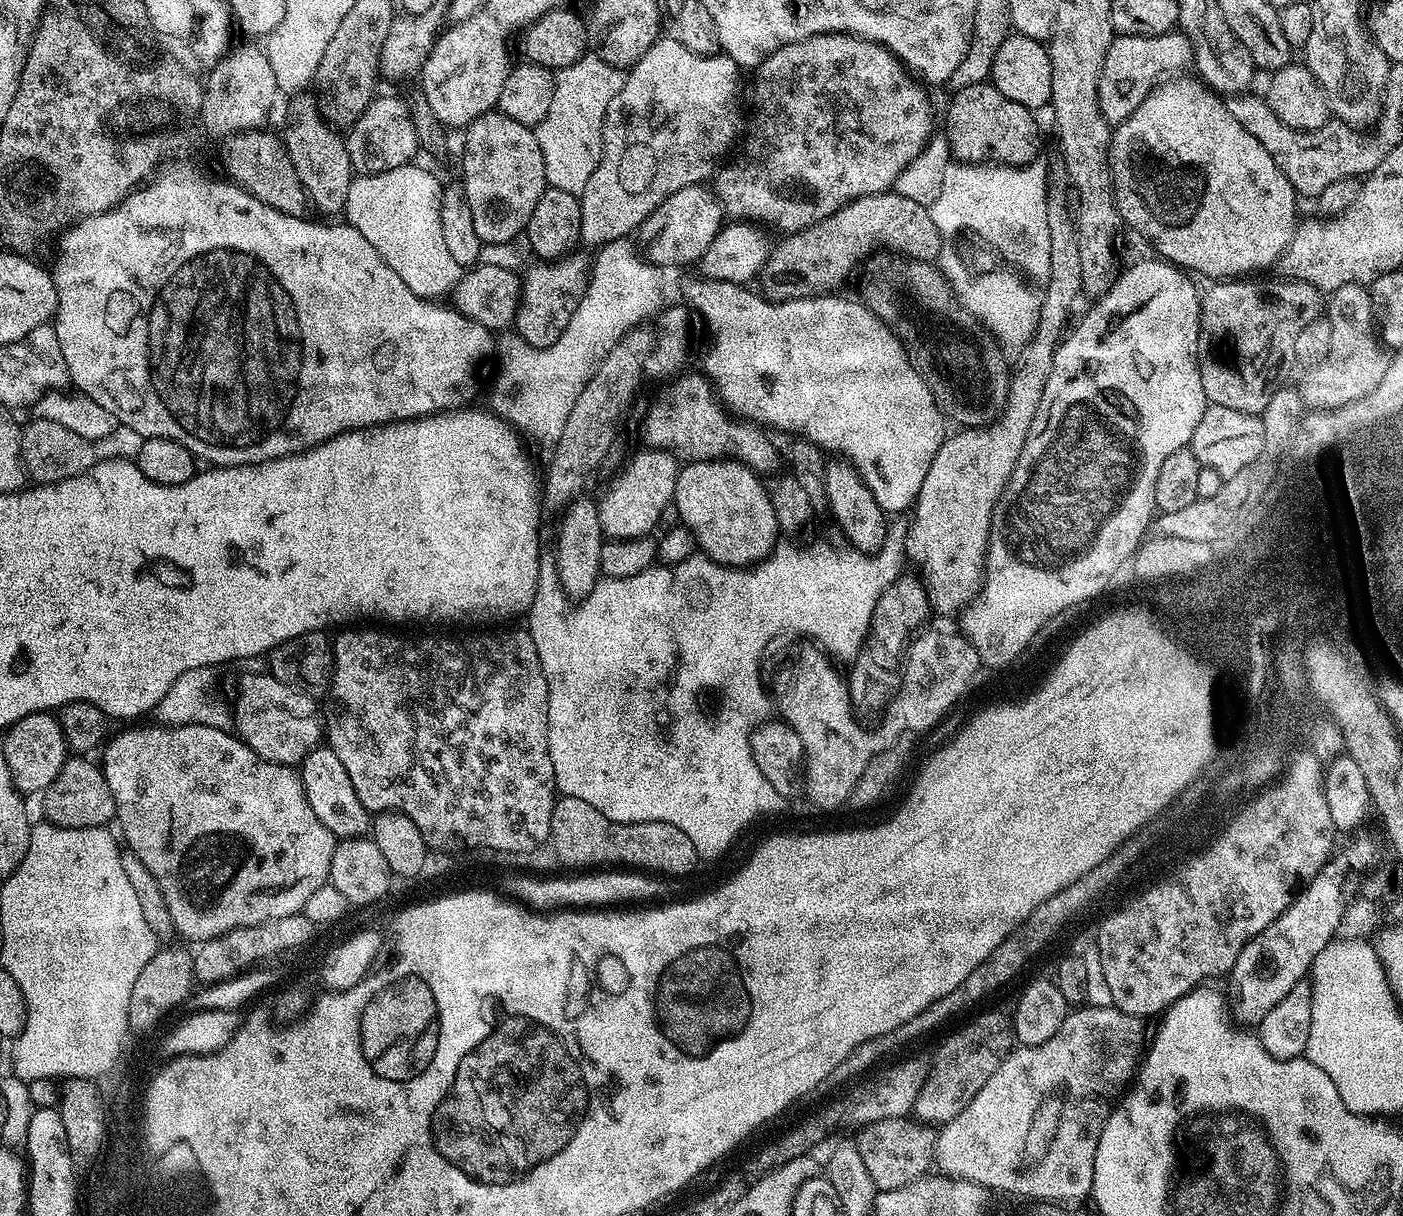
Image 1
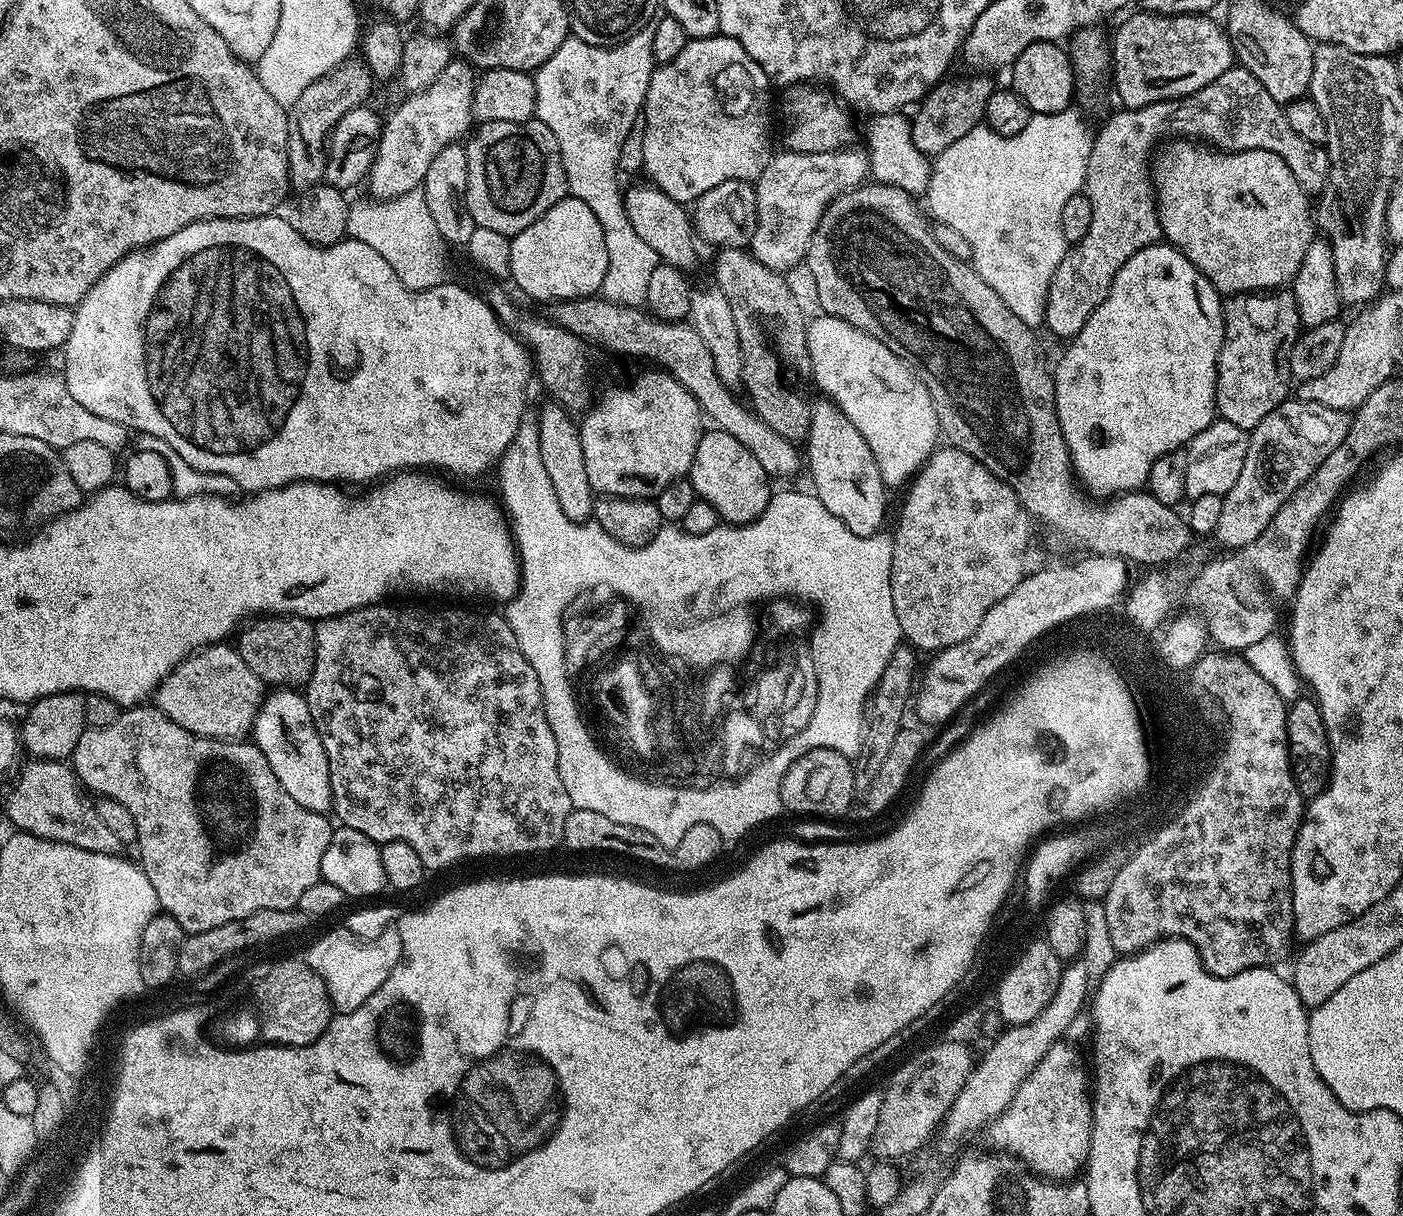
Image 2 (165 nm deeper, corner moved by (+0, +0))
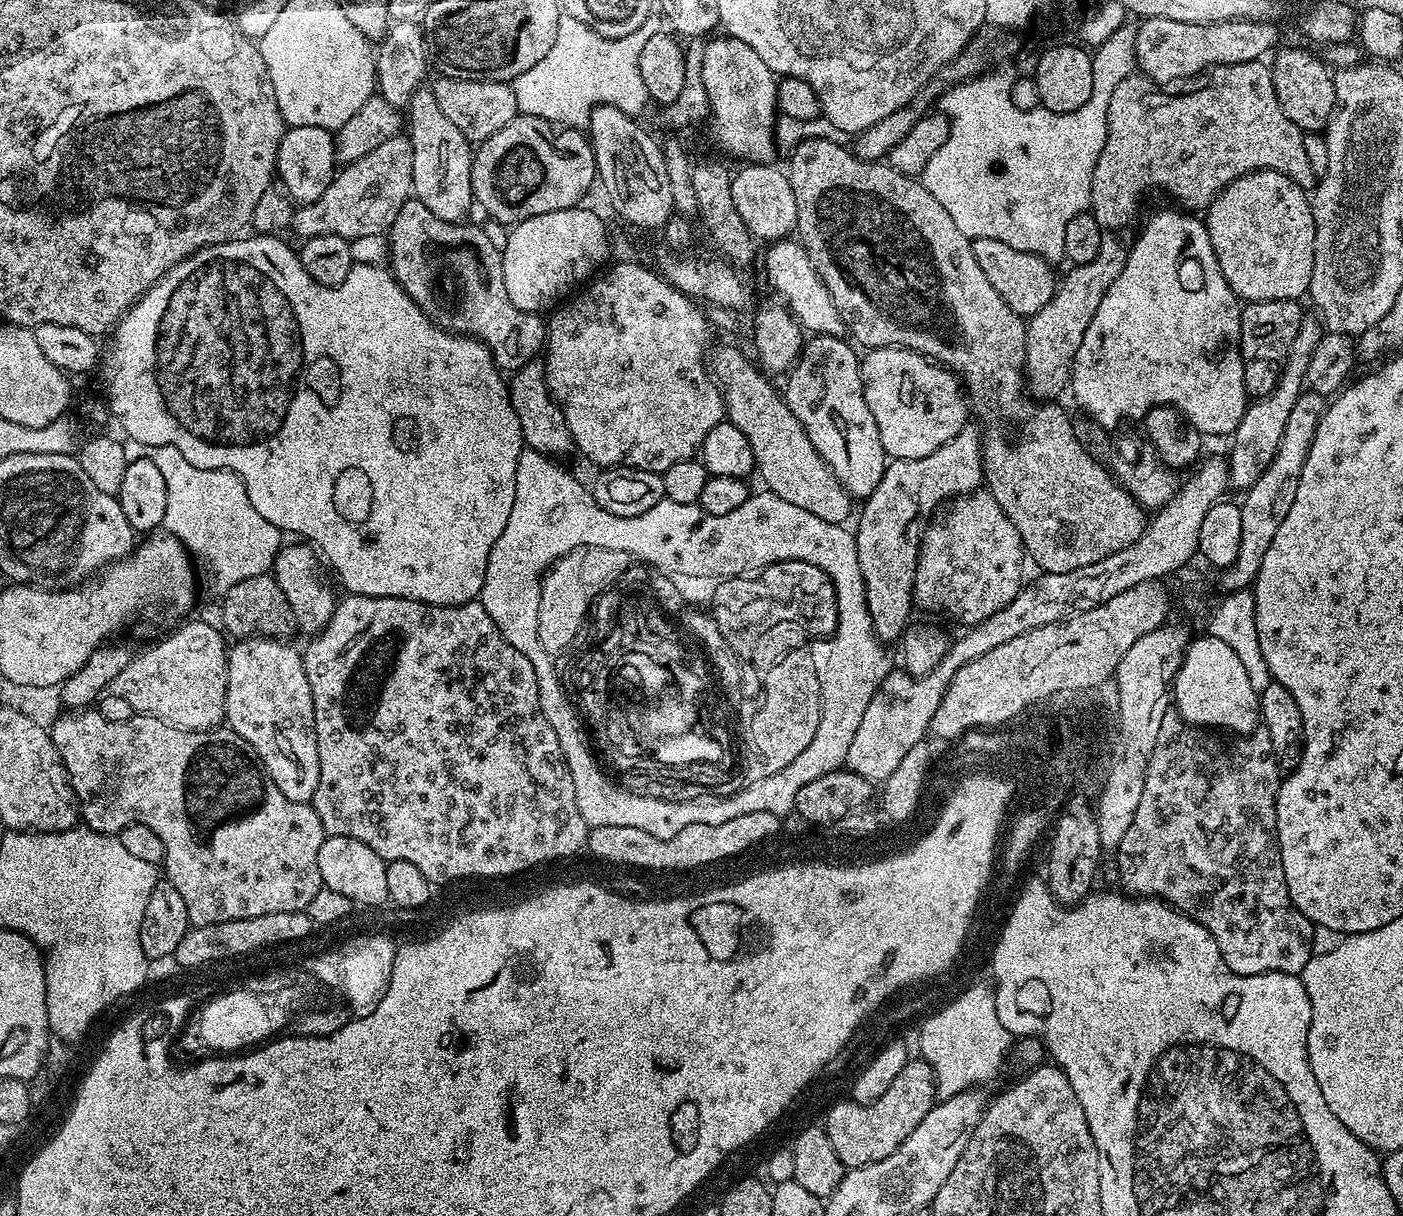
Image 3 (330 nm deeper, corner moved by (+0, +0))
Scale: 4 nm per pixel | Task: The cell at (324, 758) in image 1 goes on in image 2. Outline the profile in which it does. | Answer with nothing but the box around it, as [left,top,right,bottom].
[250,687,332,814]

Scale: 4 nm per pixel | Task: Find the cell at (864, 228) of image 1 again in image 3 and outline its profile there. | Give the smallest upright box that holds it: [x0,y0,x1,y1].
[972,238,1058,318]

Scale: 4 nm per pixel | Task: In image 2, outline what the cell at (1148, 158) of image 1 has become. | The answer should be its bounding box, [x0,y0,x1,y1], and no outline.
[1150,138,1314,294]

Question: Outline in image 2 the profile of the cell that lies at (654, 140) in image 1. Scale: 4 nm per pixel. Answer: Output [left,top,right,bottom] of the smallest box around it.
[640,34,773,205]

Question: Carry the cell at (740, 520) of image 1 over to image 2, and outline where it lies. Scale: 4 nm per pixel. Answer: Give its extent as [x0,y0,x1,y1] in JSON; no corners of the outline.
[690,430,774,524]

